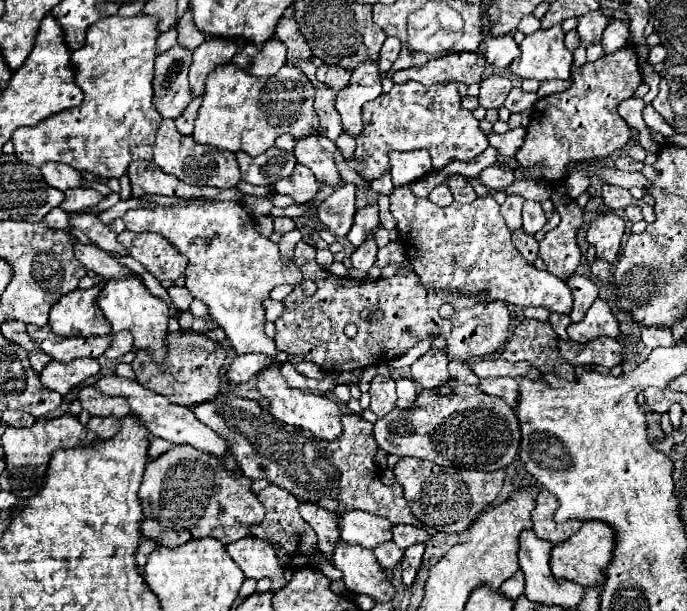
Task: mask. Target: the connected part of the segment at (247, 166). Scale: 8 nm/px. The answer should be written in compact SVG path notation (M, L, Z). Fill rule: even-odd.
M269 148L259 156L249 156L245 152L237 152L235 156L241 178L259 186L273 186L277 180L291 176L293 166L297 164L291 152L279 152L277 148Z

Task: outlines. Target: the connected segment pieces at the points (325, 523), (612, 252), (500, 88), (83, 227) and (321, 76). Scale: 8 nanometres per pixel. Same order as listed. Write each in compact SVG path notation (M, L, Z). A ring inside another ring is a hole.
M299 502L299 514L317 532L319 550L331 558L331 548L333 548L335 540L339 540L339 530L335 528L337 514L319 504L313 504L313 502Z
M605 214L591 222L587 230L587 242L595 246L599 260L613 264L619 254L623 232L625 232L625 220L615 214Z
M489 76L481 82L481 94L479 94L479 104L483 108L501 108L507 94L511 92L513 84L505 76Z
M69 212L69 226L79 228L91 242L95 242L105 252L127 254L127 250L117 242L117 234L111 232L95 214Z
M321 64L317 68L317 80L331 86L335 92L339 92L343 86L347 86L347 80L351 76L349 68L343 66L329 66L329 64Z

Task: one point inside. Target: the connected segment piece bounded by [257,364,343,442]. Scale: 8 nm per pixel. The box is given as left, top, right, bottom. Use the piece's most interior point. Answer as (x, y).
(320, 415)

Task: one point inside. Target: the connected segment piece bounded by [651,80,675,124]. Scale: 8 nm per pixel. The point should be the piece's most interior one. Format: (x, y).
(660, 103)

